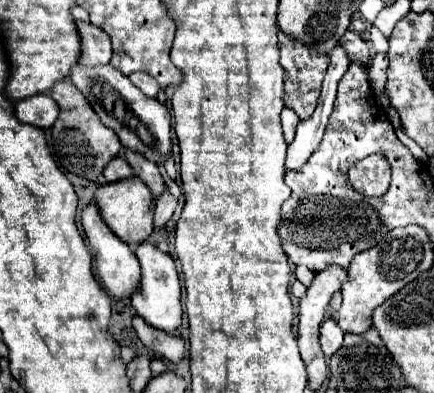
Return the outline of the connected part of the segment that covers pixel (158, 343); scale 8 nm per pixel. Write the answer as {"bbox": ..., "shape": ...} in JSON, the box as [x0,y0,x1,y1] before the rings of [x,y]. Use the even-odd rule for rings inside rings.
{"bbox":[132,316,184,362],"shape":[[[140,316],[132,318],[132,326],[134,326],[140,342],[148,350],[152,350],[156,356],[160,356],[168,362],[180,362],[184,358],[184,342],[180,336],[150,328]]]}

